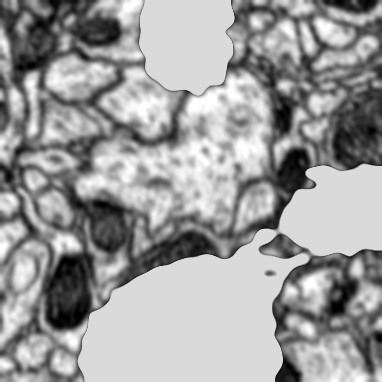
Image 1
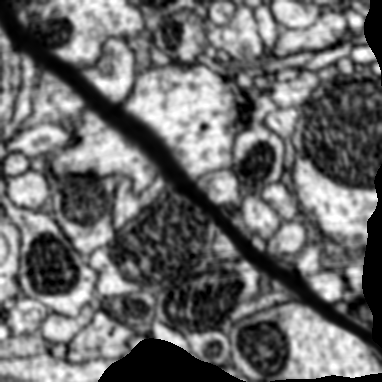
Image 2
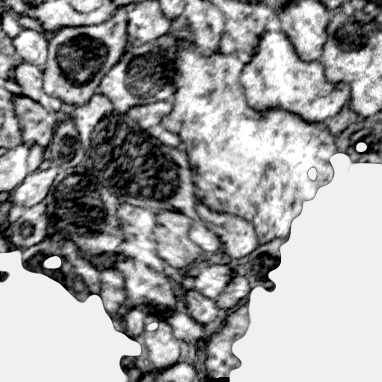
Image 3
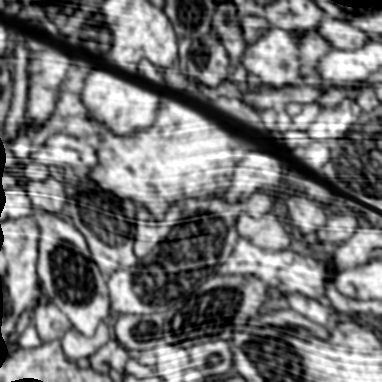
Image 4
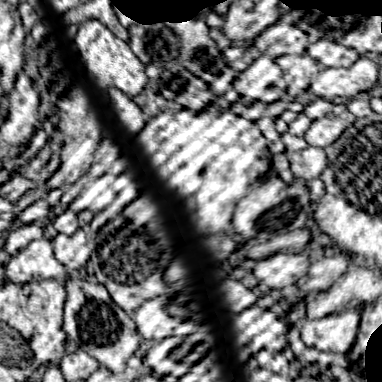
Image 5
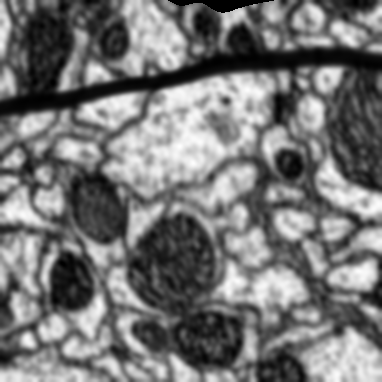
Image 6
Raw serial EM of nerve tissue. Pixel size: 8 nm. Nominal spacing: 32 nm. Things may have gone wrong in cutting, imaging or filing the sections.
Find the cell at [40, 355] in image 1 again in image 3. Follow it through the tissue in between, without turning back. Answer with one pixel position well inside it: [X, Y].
[30, 46]

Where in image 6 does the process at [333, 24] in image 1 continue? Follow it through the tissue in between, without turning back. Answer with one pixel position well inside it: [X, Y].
[349, 36]

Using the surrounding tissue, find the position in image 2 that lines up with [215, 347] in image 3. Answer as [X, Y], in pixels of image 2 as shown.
[334, 230]

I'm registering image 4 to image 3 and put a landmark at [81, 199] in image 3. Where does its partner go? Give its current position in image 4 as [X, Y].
[202, 308]

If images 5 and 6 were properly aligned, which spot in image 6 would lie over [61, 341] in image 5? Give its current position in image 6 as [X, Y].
[35, 298]

